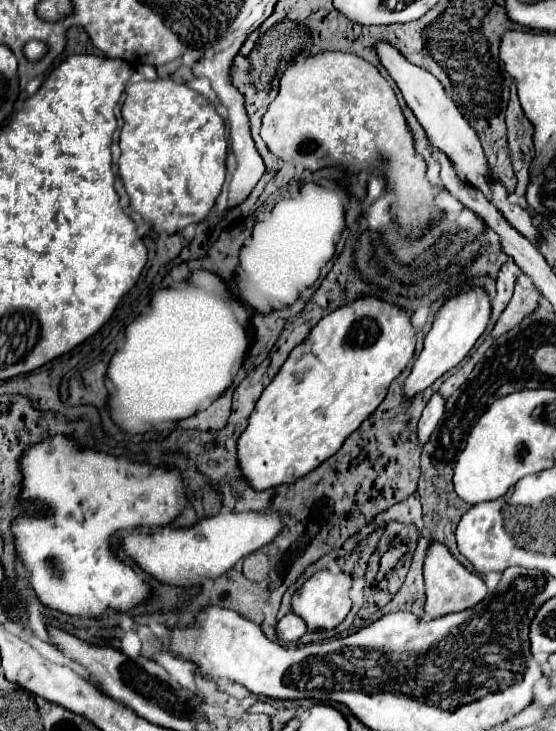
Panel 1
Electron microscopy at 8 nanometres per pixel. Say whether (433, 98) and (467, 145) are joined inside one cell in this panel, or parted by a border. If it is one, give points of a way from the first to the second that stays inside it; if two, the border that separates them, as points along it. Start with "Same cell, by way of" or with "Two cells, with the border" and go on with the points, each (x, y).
Same cell, by way of (444, 126)

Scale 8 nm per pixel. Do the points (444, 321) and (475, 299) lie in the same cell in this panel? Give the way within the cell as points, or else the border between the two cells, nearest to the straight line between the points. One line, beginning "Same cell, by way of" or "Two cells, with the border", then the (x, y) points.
Same cell, by way of (459, 311)

